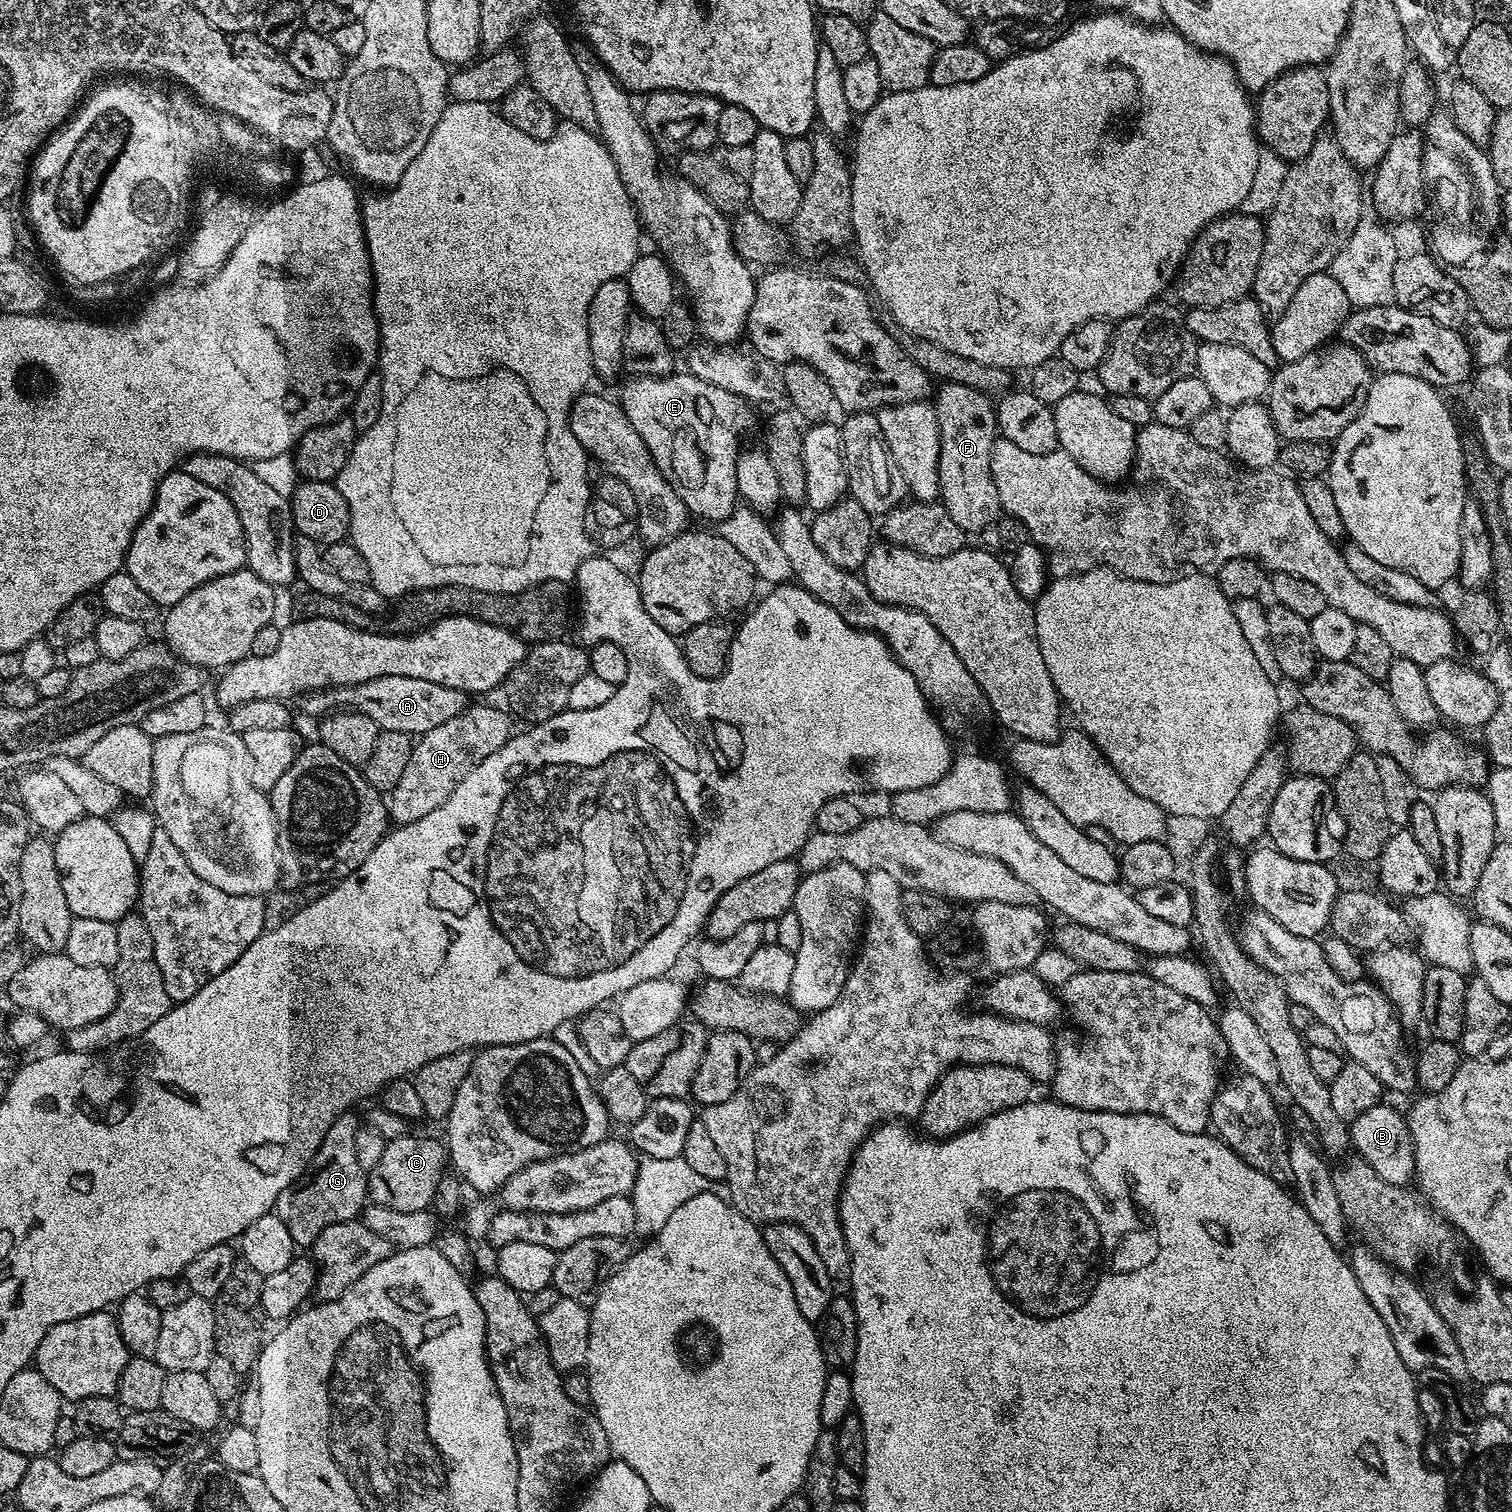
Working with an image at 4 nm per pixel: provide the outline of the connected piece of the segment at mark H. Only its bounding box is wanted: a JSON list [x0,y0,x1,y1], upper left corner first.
[386,703,513,825]

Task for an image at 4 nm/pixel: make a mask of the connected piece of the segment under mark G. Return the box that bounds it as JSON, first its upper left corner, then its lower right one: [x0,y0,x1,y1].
[275,1110,368,1246]

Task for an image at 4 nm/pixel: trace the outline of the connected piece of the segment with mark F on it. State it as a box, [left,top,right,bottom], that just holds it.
[934,382,1002,533]

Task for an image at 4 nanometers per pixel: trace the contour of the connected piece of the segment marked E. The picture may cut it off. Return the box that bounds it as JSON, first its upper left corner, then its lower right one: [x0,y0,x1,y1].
[618,370,752,522]

